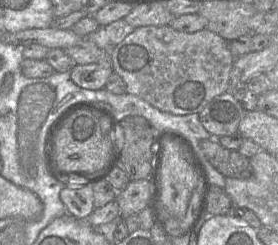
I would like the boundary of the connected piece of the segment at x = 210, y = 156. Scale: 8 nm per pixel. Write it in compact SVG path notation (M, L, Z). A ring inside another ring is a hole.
M215 138L202 140L200 149L212 167L225 178L247 179L253 174L248 157L238 150L225 148Z

